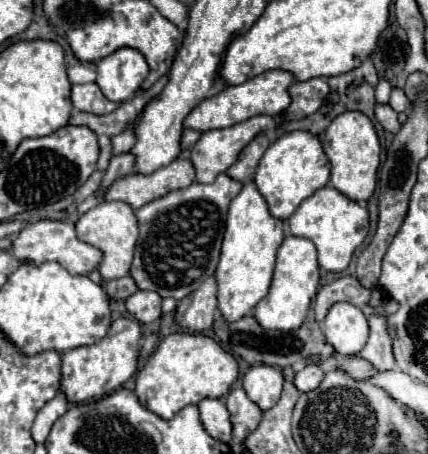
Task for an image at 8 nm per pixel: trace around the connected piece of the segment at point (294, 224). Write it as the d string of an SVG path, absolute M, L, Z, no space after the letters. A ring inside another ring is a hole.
M332 185L320 187L312 197L300 203L296 213L288 219L290 233L298 237L308 237L318 249L318 263L326 271L344 271L352 259L352 253L362 245L370 229L368 209L358 201L348 199L344 193Z

